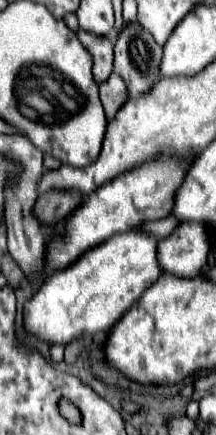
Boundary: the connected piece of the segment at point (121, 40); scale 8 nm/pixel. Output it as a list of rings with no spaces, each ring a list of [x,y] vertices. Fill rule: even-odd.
[[[137,22],[123,26],[123,30],[115,42],[113,72],[125,80],[129,96],[139,96],[139,94],[147,92],[151,88],[151,84],[159,78],[161,54],[163,54],[163,48],[151,38],[151,34],[147,34],[147,30],[143,30],[143,26],[139,26]]]

